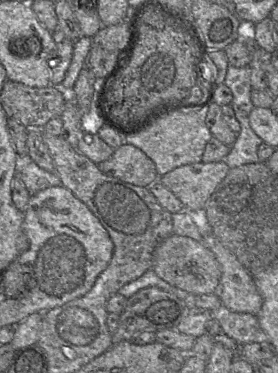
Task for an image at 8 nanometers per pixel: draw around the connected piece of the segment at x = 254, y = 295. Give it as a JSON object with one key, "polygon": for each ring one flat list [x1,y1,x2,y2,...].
{"polygon":[[213,234,205,239,205,245,213,252,221,269,217,296,222,305,232,312,256,316,262,307,262,297,254,277]]}

